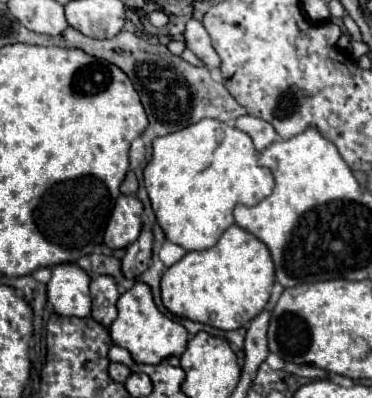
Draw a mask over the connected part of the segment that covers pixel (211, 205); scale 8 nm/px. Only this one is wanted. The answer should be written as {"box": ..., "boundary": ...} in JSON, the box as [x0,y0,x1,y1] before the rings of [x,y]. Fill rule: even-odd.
{"box":[144,118,274,252],"boundary":[[[204,118],[178,132],[156,138],[152,142],[152,148],[154,148],[152,160],[144,170],[144,184],[152,202],[152,210],[166,238],[182,246],[186,252],[212,248],[226,232],[226,228],[234,224],[232,210],[236,204],[254,206],[272,194],[274,188],[272,172],[258,164],[258,152],[252,144],[252,138],[232,124],[214,118]]]}

